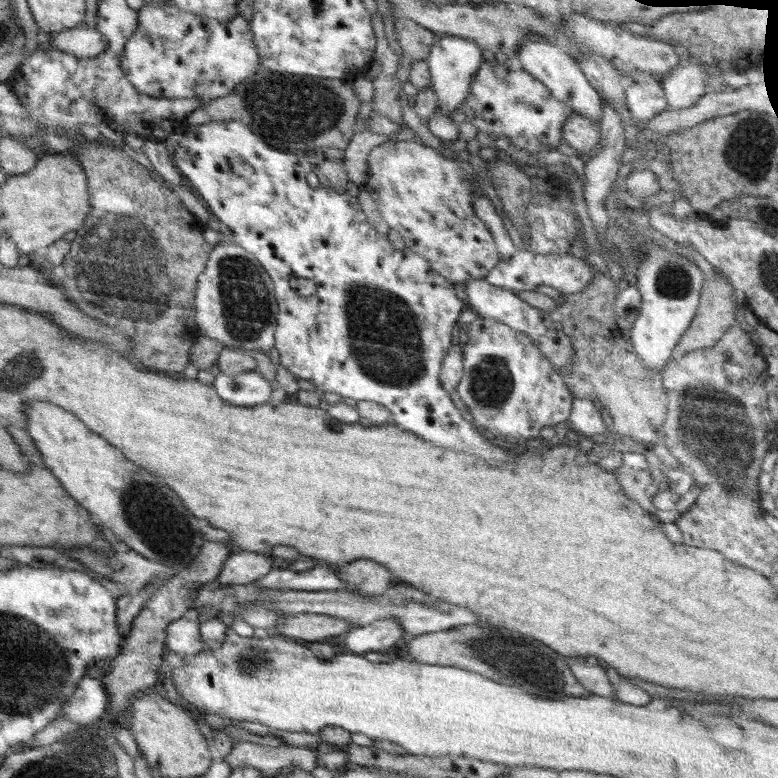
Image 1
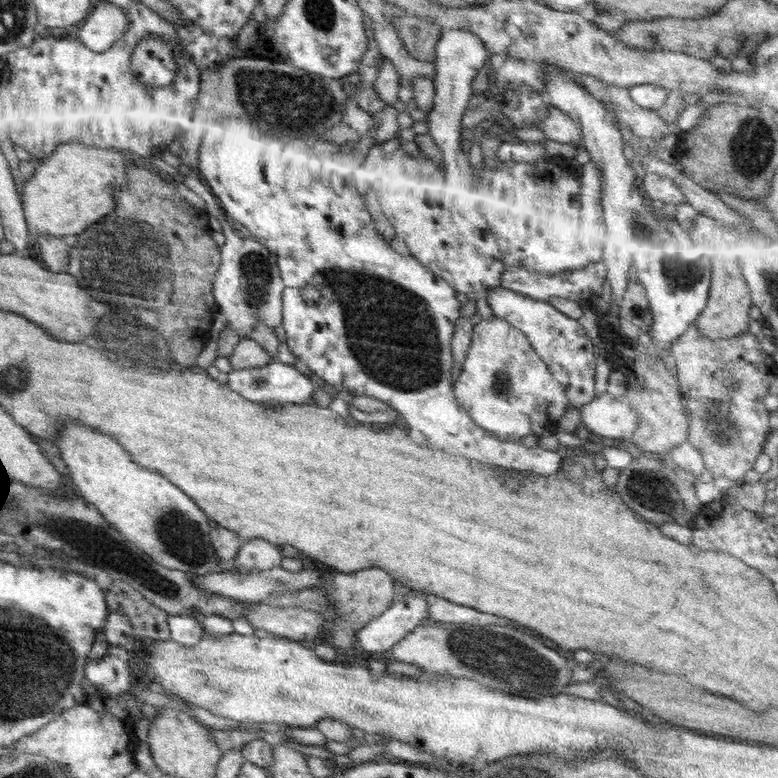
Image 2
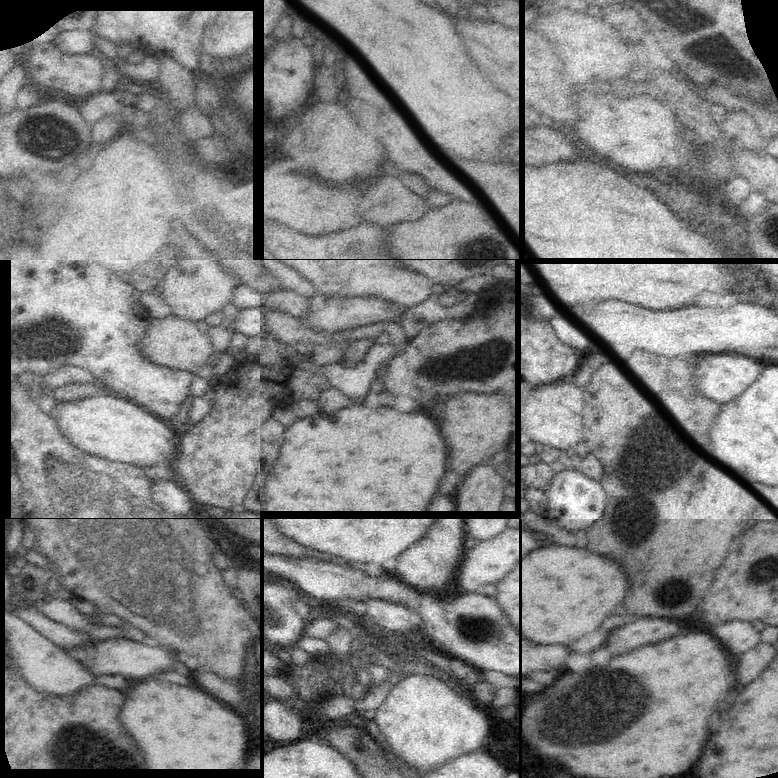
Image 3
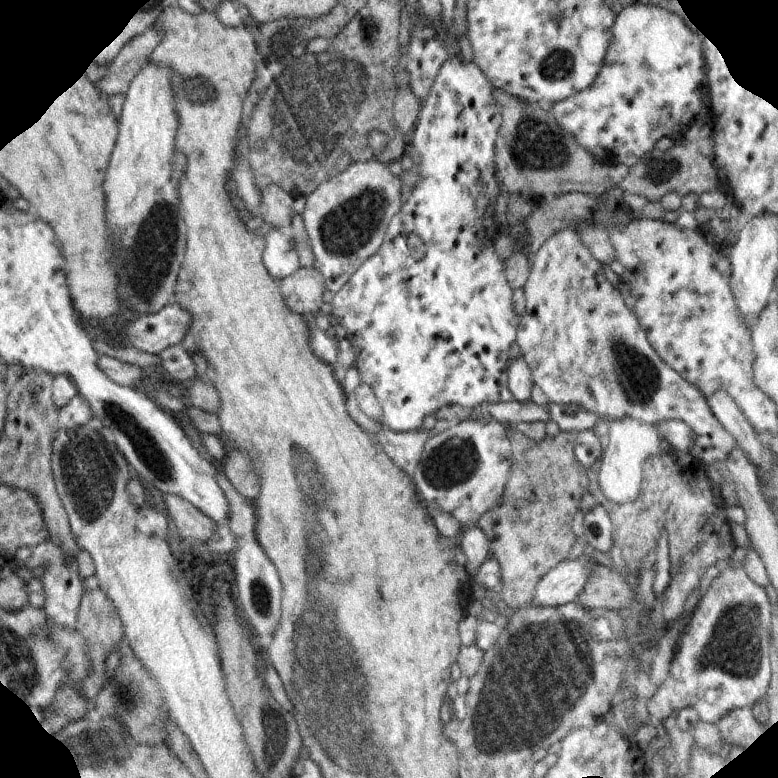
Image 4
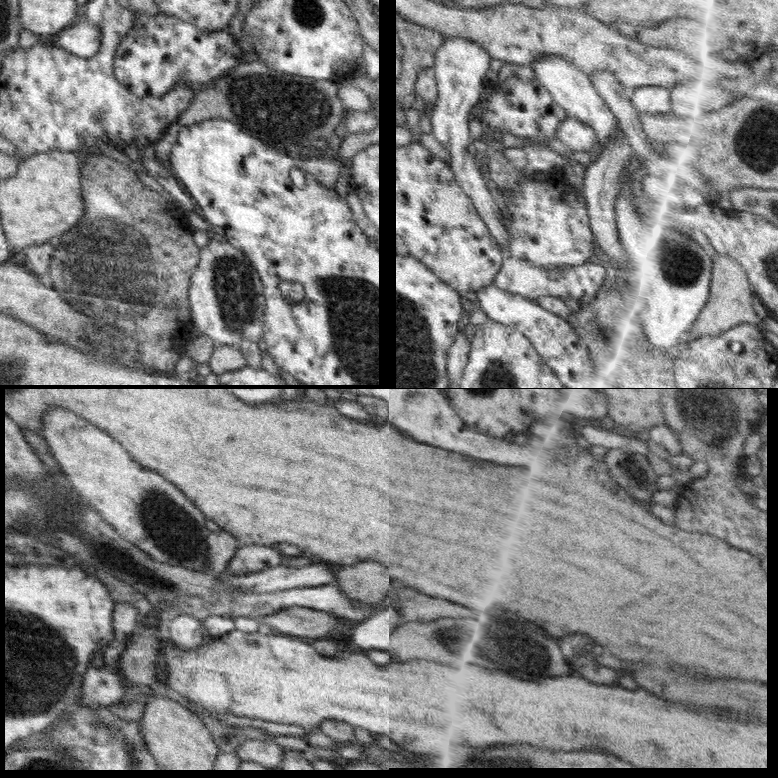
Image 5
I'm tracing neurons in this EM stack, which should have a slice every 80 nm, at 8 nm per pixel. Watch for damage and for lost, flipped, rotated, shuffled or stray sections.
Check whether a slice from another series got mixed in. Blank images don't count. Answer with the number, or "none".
3

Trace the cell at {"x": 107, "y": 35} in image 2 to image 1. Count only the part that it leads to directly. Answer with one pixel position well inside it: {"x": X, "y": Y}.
{"x": 82, "y": 42}

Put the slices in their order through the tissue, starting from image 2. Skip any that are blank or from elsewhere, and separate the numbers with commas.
2, 5, 1, 4

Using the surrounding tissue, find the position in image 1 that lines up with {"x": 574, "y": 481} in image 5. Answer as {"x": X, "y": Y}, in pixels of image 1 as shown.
{"x": 584, "y": 497}

